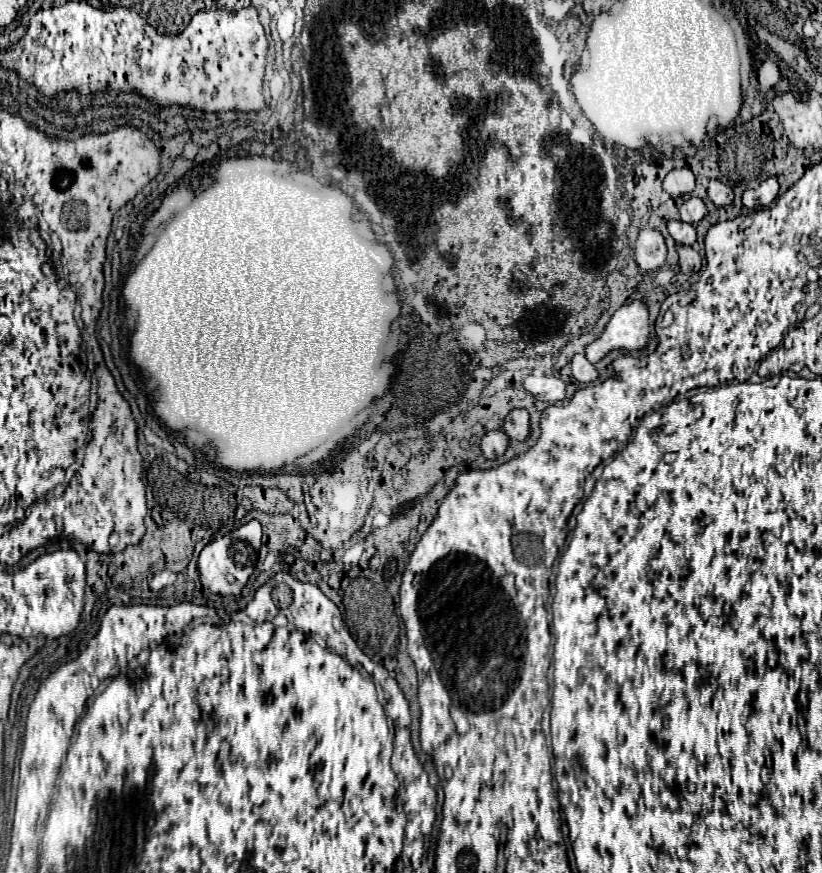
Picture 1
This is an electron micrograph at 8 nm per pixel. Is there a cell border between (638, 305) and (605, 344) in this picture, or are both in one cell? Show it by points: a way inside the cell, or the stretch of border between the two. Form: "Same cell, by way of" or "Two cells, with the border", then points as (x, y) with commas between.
Same cell, by way of (622, 328)

